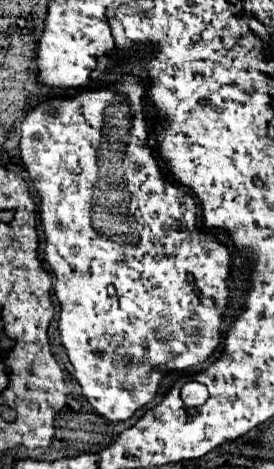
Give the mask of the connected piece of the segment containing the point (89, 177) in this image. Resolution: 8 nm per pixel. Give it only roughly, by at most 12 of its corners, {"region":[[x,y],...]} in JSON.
{"region":[[146,83],[40,101],[76,381],[128,421],[220,345],[232,251],[150,147]]}

